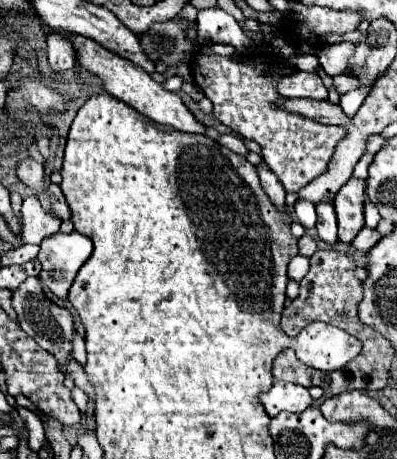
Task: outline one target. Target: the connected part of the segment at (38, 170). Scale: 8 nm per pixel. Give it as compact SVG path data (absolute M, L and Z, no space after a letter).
M28 157L28 159L24 159L24 161L18 163L16 175L18 175L18 179L20 179L24 185L32 187L32 189L36 191L36 197L40 199L40 203L42 203L48 211L52 211L50 199L48 199L48 193L46 193L46 185L44 185L44 167L42 167L38 161L34 161L34 159Z

